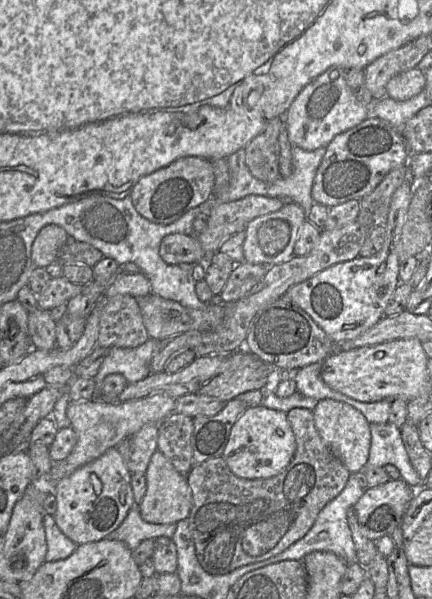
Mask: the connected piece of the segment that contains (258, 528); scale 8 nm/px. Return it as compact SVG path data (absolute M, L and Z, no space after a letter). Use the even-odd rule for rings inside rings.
M297 407L286 415L296 440L296 451L290 463L279 474L264 479L244 479L233 474L222 457L215 457L194 465L186 476L192 493L192 507L187 518L189 529L197 559L208 574L224 575L283 552L305 536L319 512L339 495L349 479L348 469L320 437L313 412Z

